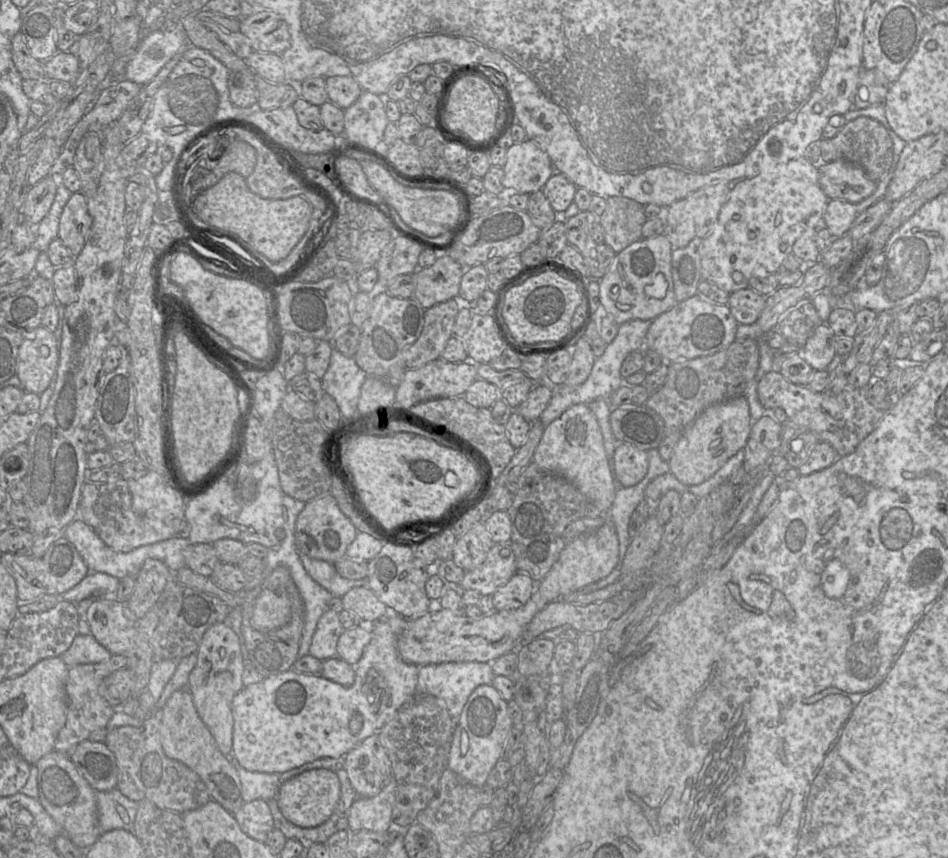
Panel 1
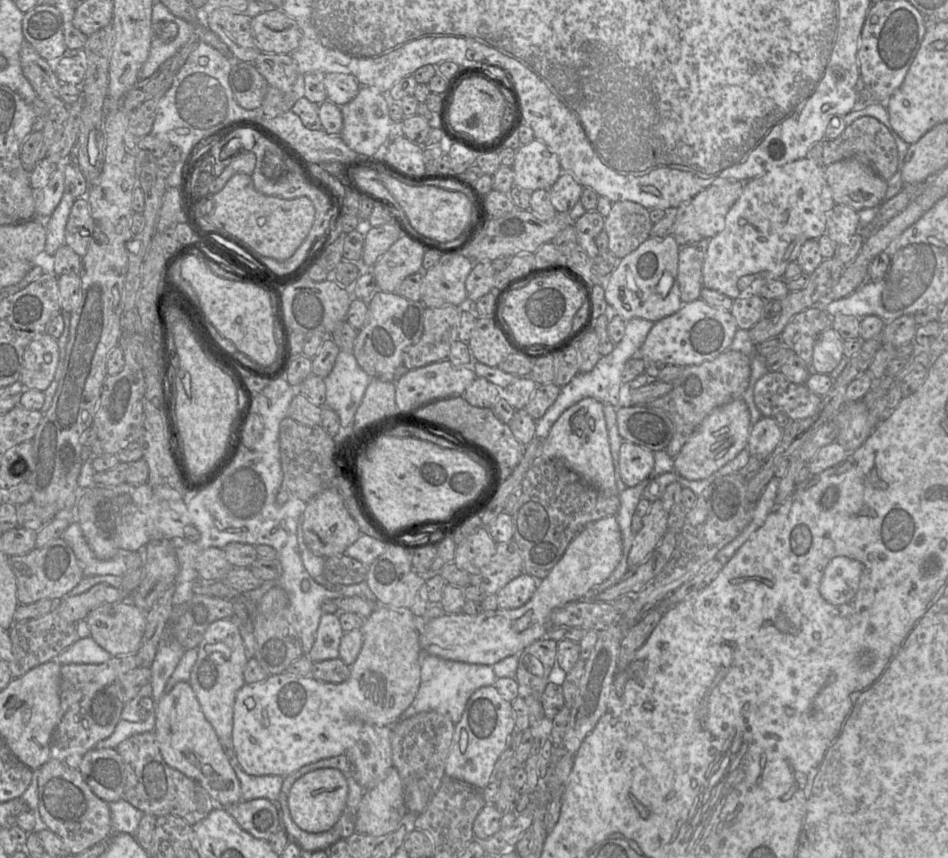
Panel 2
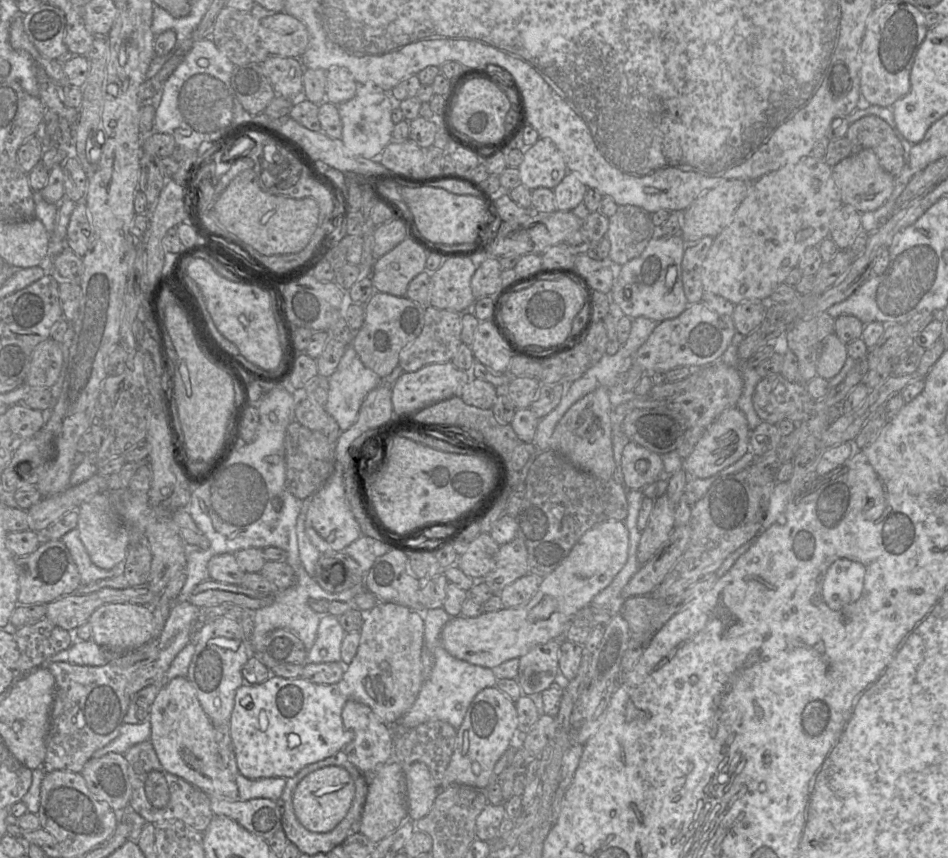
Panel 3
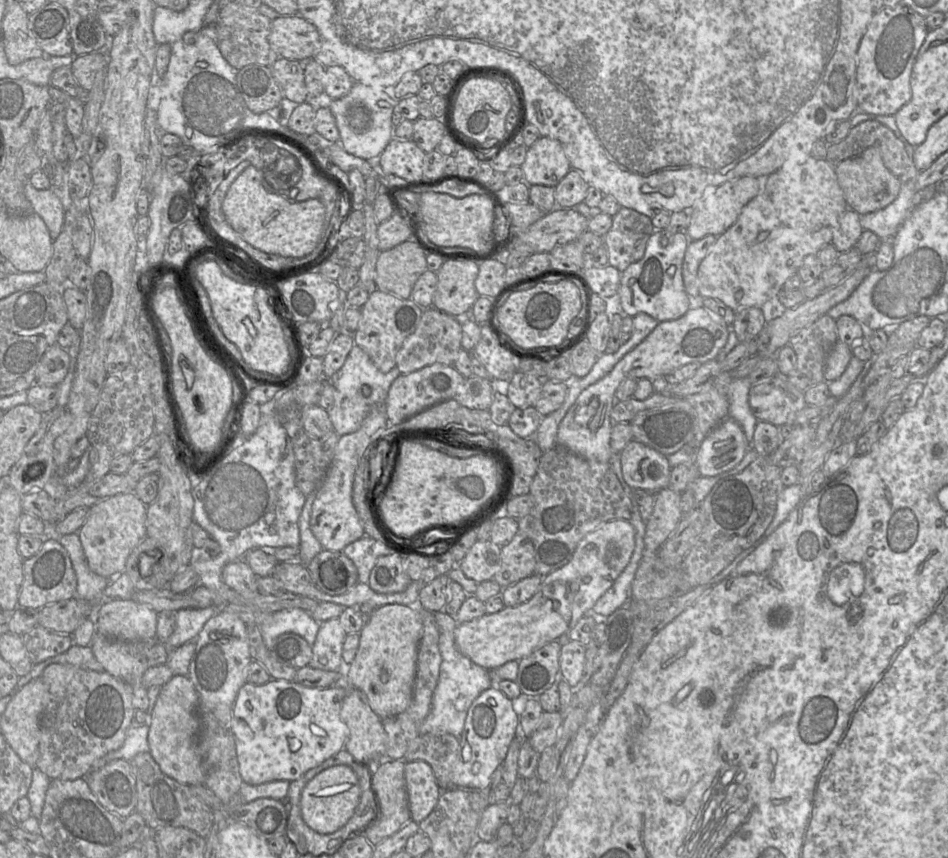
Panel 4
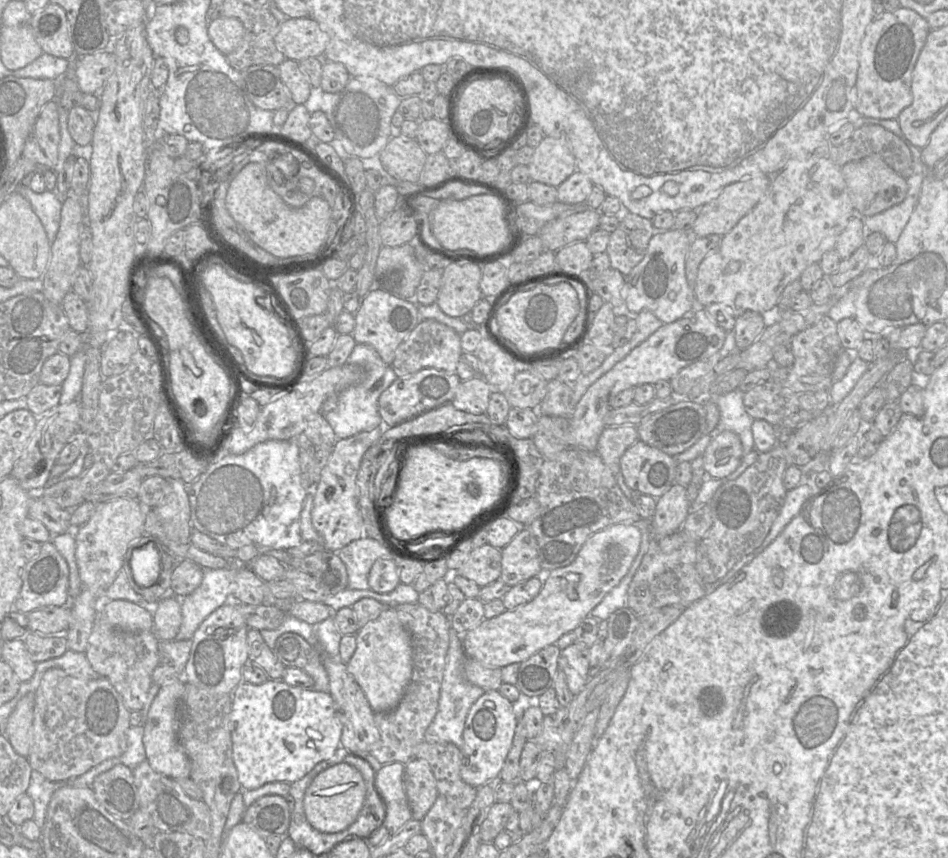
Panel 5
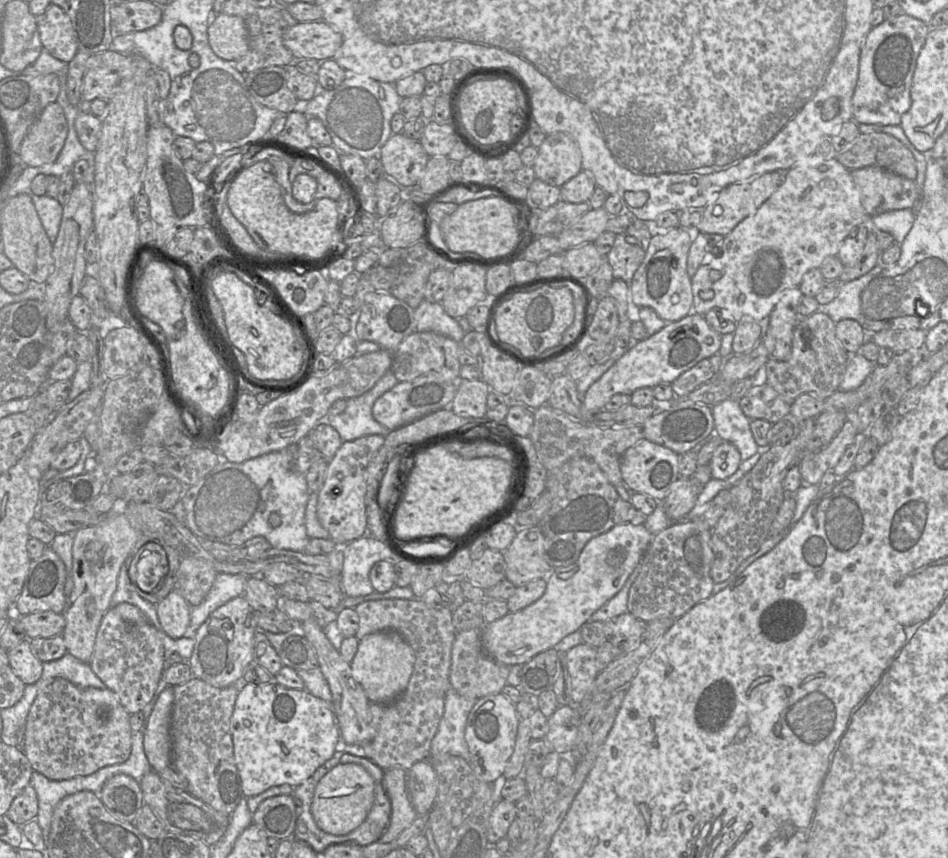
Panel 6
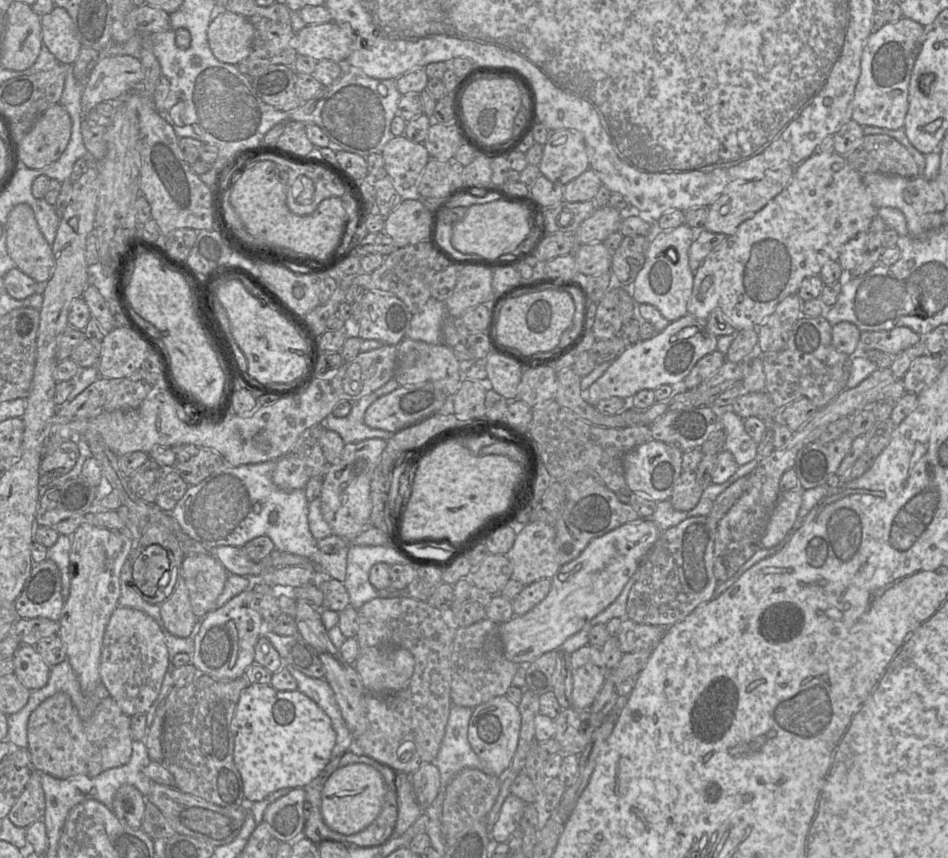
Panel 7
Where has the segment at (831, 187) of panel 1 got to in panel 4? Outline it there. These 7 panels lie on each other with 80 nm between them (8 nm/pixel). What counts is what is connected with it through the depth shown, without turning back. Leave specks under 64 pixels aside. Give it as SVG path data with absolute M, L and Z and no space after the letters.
M876 146L869 147L861 154L840 162L835 167L835 172L848 208L859 215L885 208L897 198L900 191L899 178L885 167L880 149Z

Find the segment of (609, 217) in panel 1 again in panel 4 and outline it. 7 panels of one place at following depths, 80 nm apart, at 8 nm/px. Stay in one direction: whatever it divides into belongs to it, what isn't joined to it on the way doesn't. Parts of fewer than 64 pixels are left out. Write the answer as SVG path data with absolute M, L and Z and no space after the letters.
M620 207L612 216L611 228L603 236L609 264L622 273L630 264L642 259L654 231L650 217L631 208Z

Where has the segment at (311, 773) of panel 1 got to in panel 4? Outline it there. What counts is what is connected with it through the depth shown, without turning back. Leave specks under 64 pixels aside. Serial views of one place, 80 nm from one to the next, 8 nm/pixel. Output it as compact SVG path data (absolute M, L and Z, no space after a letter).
M334 765L317 774L302 790L302 818L312 830L320 834L334 833L353 816L359 800L360 786L353 769L347 765Z

